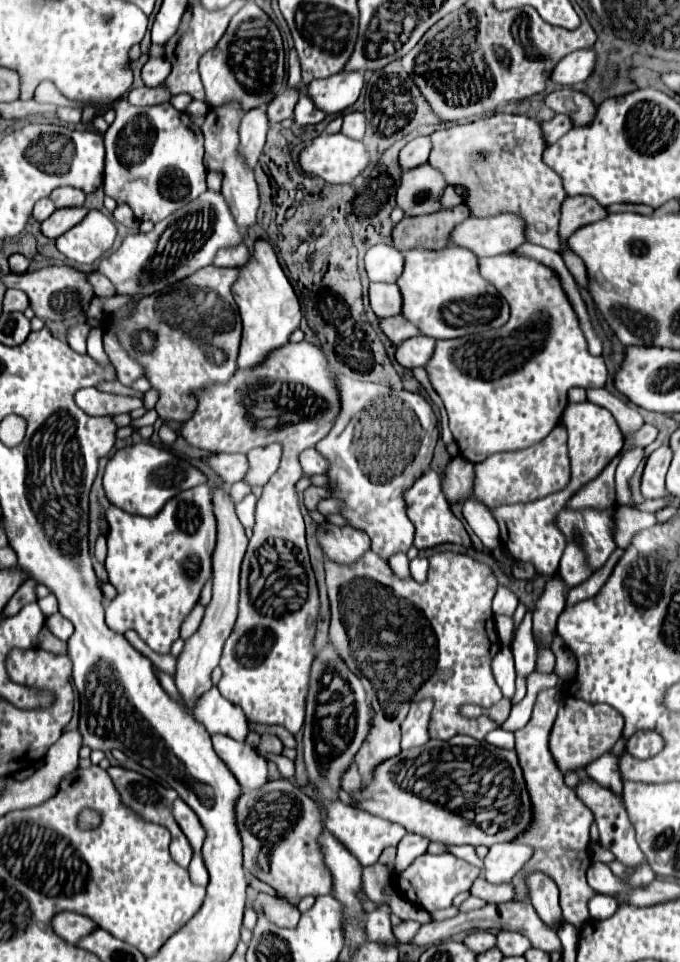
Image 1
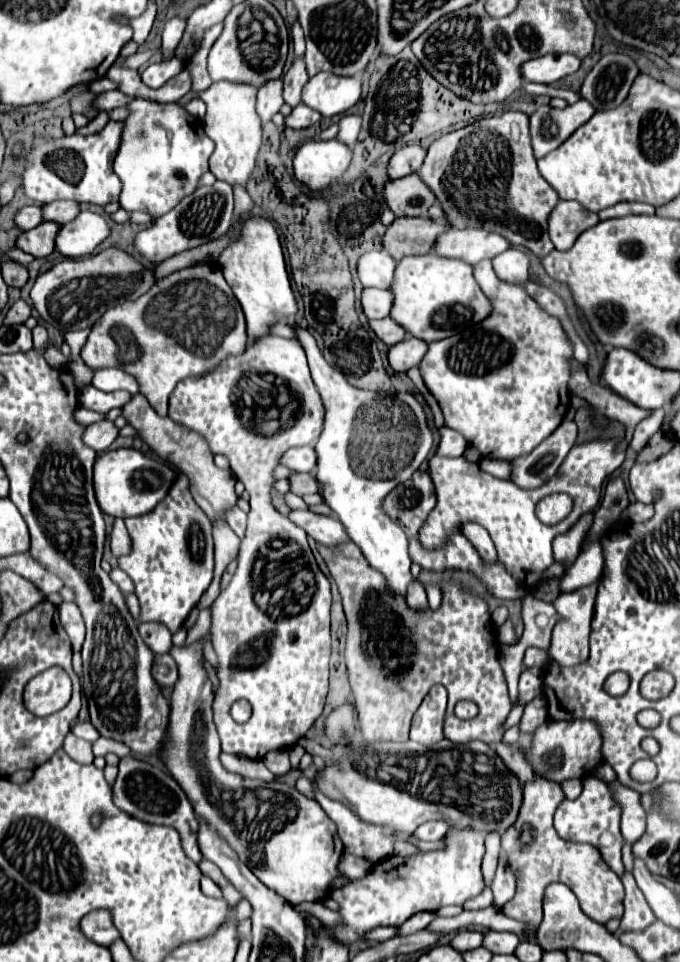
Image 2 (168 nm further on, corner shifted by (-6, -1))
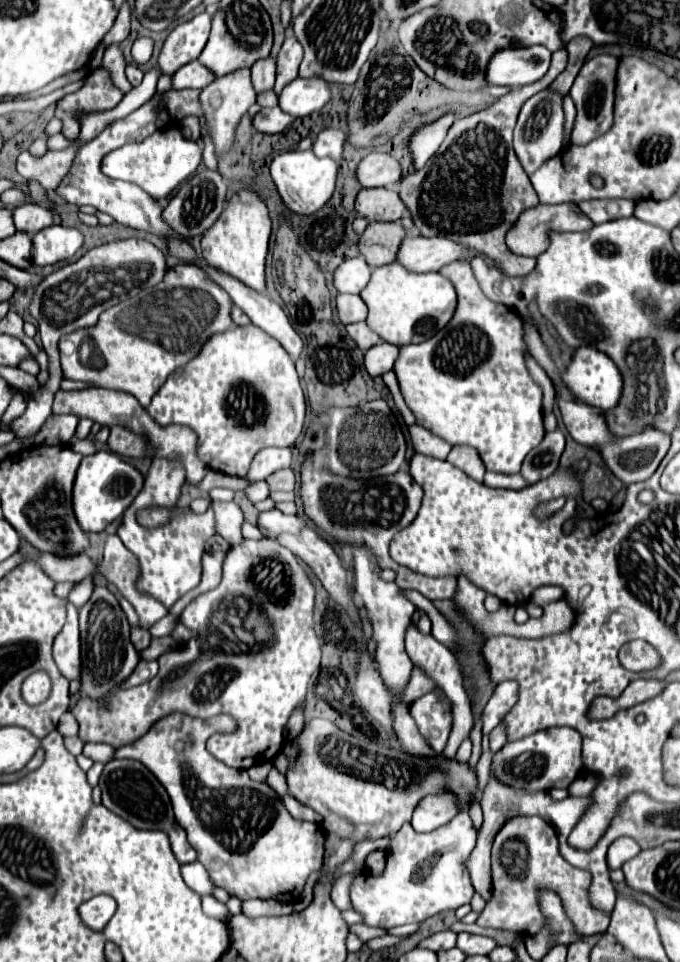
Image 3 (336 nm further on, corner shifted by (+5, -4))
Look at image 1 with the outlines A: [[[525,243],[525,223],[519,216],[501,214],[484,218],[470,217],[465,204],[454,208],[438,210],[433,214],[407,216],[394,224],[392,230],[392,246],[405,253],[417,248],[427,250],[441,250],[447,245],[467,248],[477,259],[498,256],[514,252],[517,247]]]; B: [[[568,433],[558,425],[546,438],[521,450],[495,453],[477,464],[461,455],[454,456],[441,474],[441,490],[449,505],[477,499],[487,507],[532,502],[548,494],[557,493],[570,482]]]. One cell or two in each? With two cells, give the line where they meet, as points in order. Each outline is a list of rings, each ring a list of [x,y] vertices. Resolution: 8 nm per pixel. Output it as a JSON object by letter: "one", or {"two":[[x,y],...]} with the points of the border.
{"A":{"two":[[469,217],[467,216],[462,219],[449,233],[449,244]]},"B":{"two":[[475,464],[474,481],[474,498]]}}

